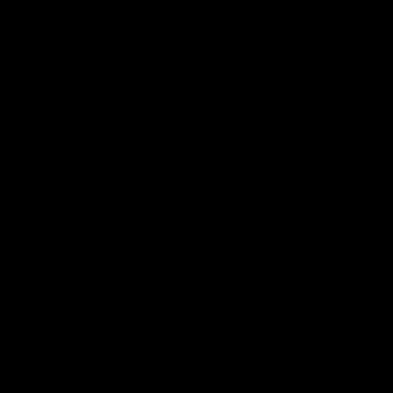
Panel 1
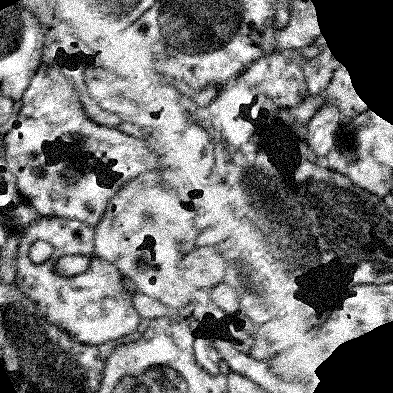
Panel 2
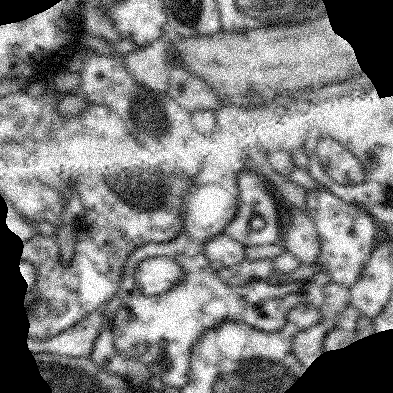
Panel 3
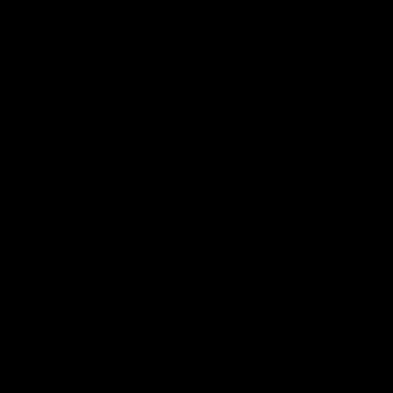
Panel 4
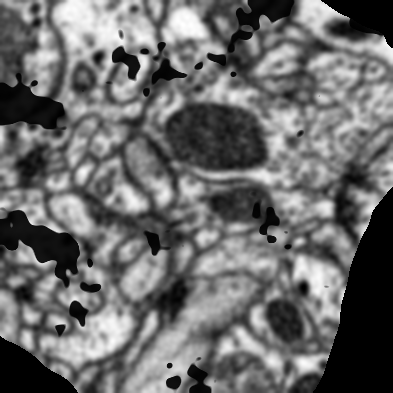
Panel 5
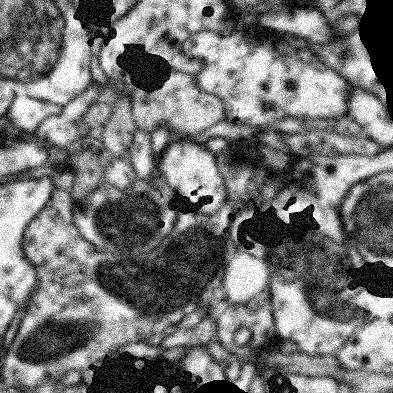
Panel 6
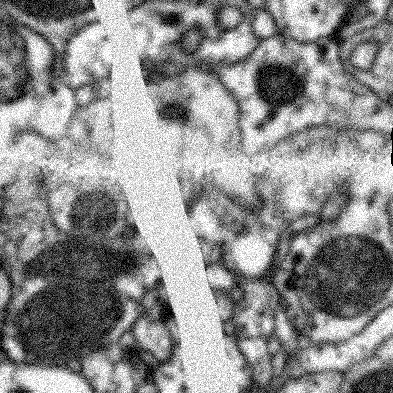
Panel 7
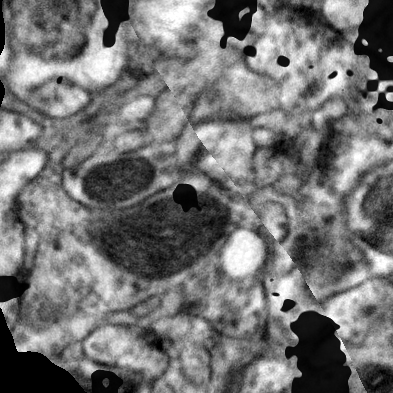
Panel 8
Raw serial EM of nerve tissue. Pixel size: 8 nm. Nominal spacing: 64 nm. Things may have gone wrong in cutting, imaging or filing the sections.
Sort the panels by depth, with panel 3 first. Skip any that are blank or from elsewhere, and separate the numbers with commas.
3, 5, 8, 6, 2, 7

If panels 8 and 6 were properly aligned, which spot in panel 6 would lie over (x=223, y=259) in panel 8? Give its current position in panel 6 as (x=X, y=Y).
(x=227, y=288)

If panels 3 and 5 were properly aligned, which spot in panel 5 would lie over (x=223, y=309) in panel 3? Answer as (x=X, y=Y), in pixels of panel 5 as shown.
(x=71, y=102)

